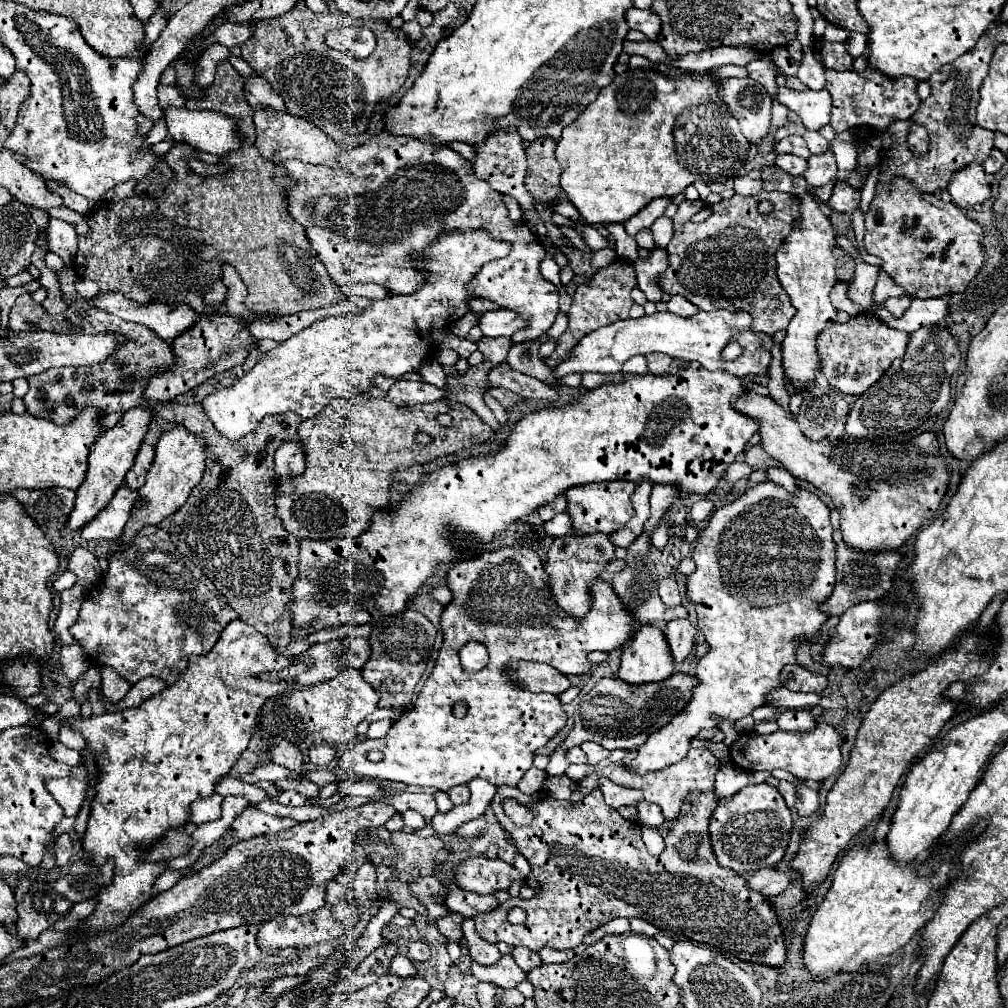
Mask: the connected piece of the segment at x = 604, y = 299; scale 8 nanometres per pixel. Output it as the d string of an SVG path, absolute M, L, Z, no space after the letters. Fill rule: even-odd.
M616 260L612 262L610 266L604 266L600 268L588 282L580 284L576 288L576 294L574 294L574 302L572 302L572 308L568 312L568 318L570 318L570 324L568 324L568 330L558 338L558 346L556 350L552 352L552 356L556 358L562 358L562 354L570 354L570 350L578 344L578 340L592 332L592 330L598 330L600 326L606 326L606 324L612 324L612 322L618 322L618 320L626 320L628 316L628 310L632 308L632 298L630 298L630 292L632 288L636 286L636 274L634 274L634 266L632 262L626 262L626 260Z

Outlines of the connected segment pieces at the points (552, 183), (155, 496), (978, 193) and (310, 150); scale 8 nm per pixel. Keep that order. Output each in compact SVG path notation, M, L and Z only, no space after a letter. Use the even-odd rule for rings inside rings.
M540 140L530 142L526 148L528 154L528 174L526 174L526 188L534 198L550 204L554 198L560 198L558 178L560 166L554 158L554 140Z
M176 426L162 434L162 438L156 444L156 458L146 476L146 484L138 490L140 496L146 500L146 504L132 512L132 518L126 524L126 530L122 534L122 542L132 540L132 536L138 534L138 530L142 530L142 526L162 522L164 518L174 514L174 510L178 510L178 506L182 506L186 502L190 490L202 480L202 474L206 468L206 454L208 454L206 440L202 442L202 438L198 434L186 430L184 426Z
M972 162L950 178L948 192L952 202L960 208L974 208L990 198L990 184L986 180L986 172L978 162Z
M262 106L254 110L254 126L256 126L256 148L270 162L286 162L288 158L296 158L306 164L324 164L330 168L338 166L342 148L338 148L336 142L330 140L326 134L322 134L322 130L318 130L314 124L298 116L292 116L288 112L268 110L266 106Z

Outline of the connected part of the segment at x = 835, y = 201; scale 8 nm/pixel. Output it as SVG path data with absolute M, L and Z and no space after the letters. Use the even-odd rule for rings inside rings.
M836 182L828 206L836 212L854 212L860 206L860 190L852 188L848 182Z

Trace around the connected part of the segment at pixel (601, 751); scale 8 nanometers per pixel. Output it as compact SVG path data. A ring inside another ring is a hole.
M582 742L580 748L582 748L584 754L588 756L588 762L590 762L590 764L598 764L600 760L604 760L604 758L610 754L606 748L598 746L596 742Z

